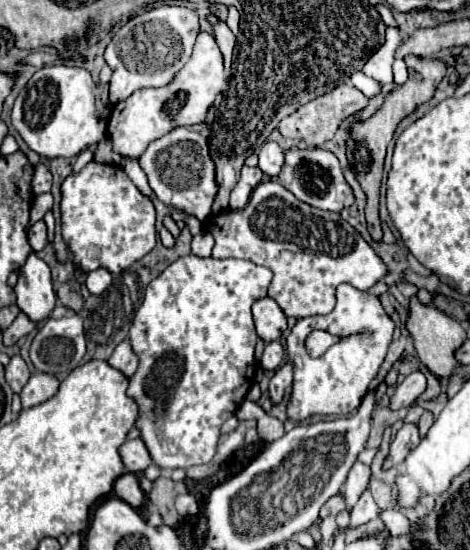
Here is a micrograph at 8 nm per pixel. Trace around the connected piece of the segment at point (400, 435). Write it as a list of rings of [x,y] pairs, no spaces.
[[[403,424],[403,428],[397,432],[395,440],[389,446],[389,454],[385,456],[383,470],[399,466],[417,448],[417,442],[419,442],[417,426],[415,424]]]

